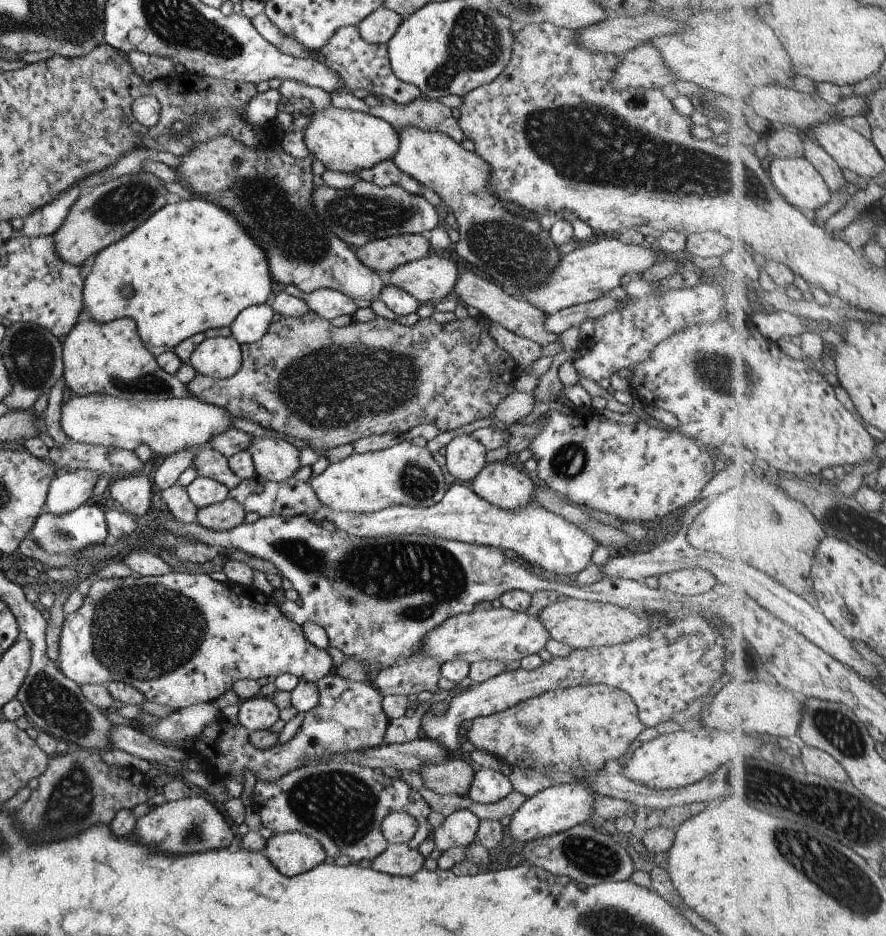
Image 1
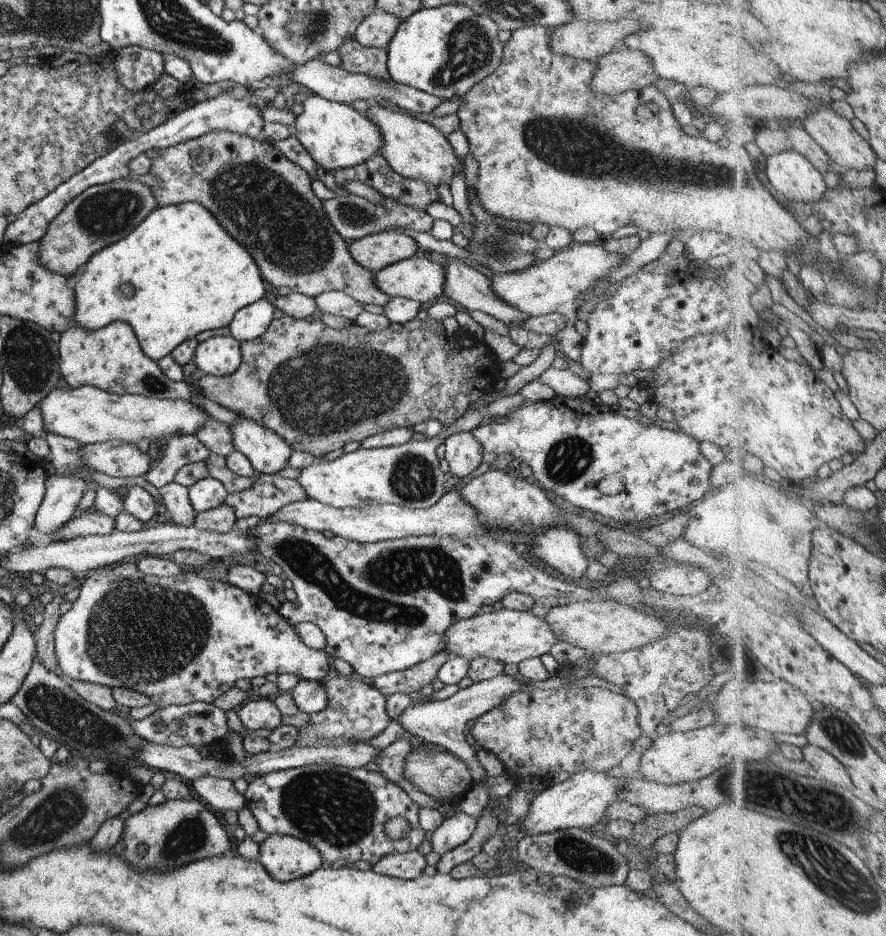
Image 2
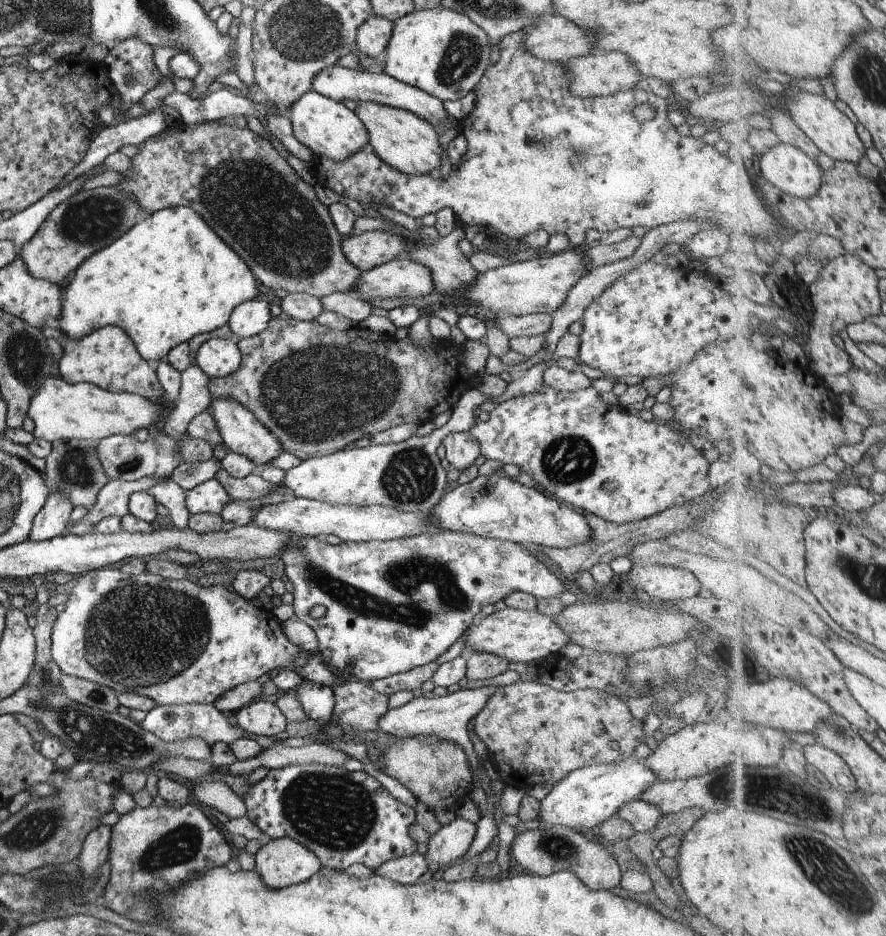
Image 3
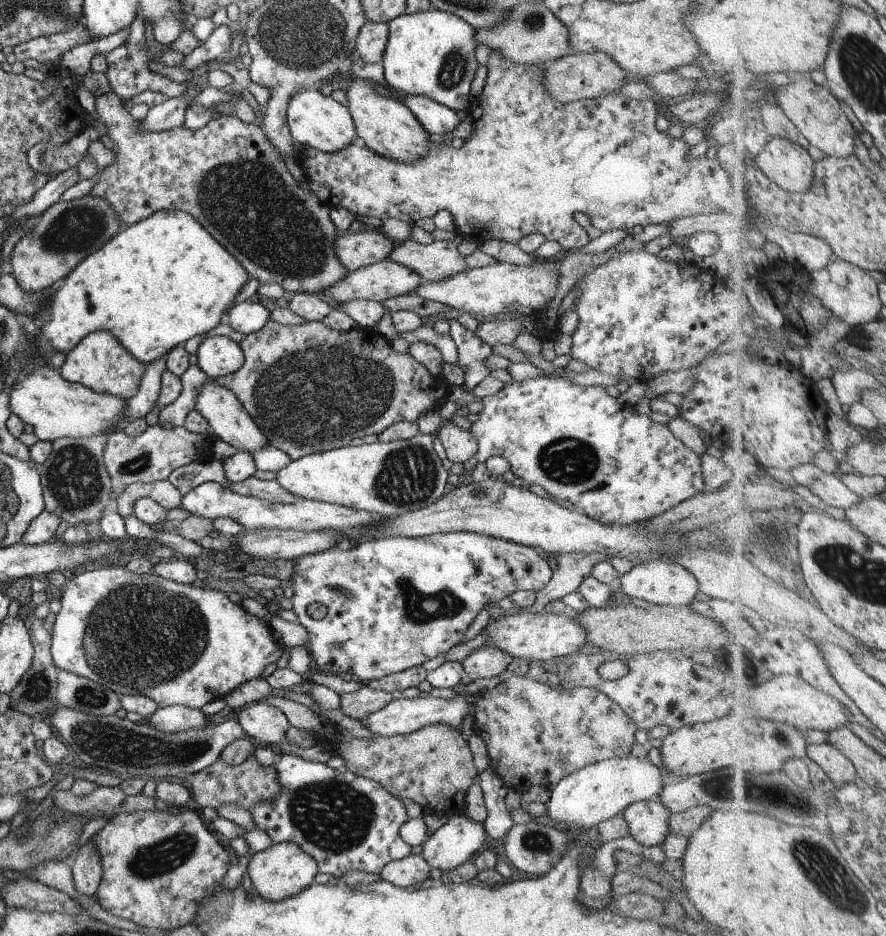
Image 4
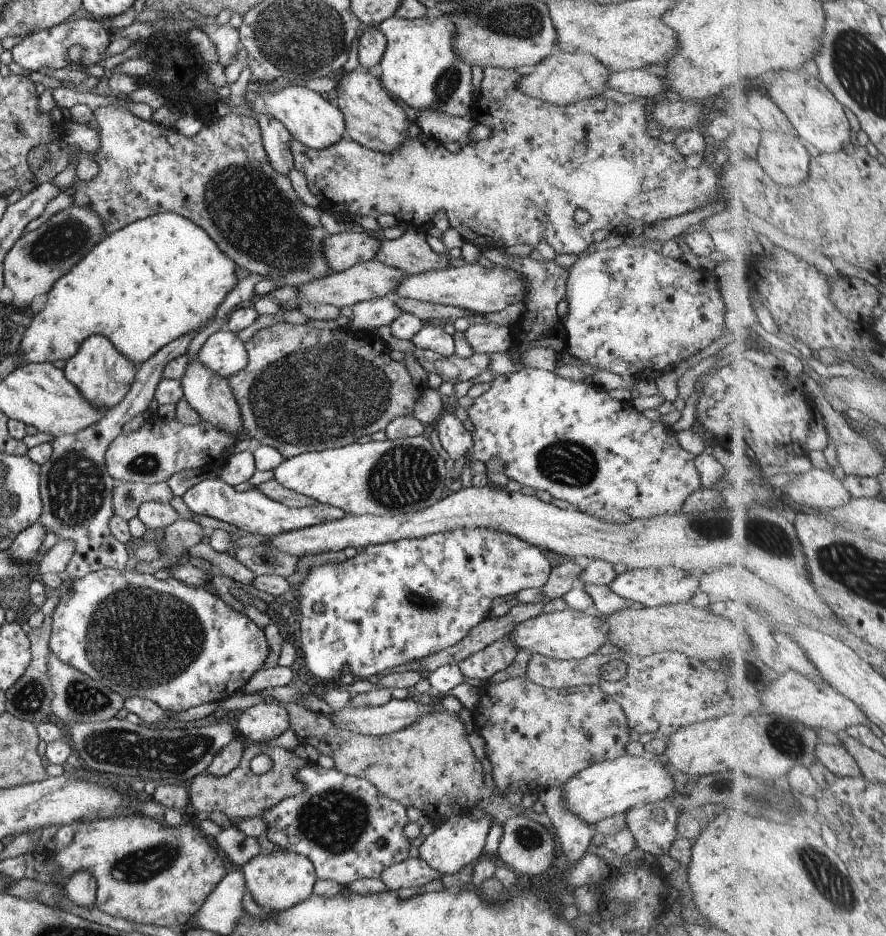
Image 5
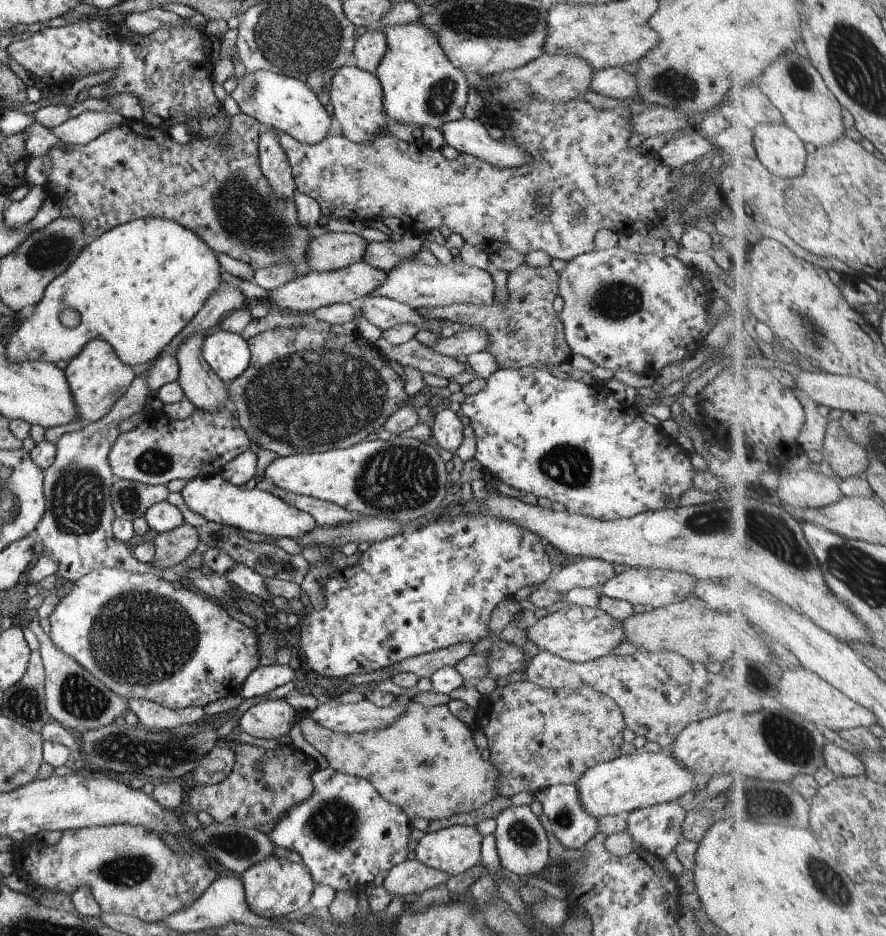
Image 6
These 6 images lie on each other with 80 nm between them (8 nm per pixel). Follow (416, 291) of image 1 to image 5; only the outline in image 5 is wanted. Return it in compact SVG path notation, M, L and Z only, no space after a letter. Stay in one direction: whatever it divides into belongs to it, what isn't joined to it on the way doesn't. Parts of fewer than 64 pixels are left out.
M377 259L360 262L353 265L347 270L338 273L326 274L321 279L305 283L303 286L296 287L299 289L299 296L295 300L296 308L301 301L309 301L310 303L325 303L336 306L338 309L343 306L351 306L359 301L366 301L369 299L376 299L379 297L390 297L391 293L400 285L404 279L404 272L389 266L381 264Z

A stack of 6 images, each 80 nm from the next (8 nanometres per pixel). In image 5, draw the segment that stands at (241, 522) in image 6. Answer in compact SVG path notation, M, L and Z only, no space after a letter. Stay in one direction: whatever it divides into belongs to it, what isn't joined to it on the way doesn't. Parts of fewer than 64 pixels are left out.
M220 478L203 479L196 485L185 491L182 501L191 513L209 516L227 524L233 524L242 533L261 534L261 536L273 536L295 529L304 529L313 525L320 525L329 521L336 521L347 516L340 508L327 503L313 503L304 507L288 507L281 503L268 499L256 488L237 492Z

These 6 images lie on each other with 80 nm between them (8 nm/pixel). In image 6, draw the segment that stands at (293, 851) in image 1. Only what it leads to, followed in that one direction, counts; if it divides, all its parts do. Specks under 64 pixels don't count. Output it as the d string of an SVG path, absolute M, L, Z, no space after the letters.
M269 855L246 868L240 874L240 881L249 910L257 916L270 919L307 906L314 887L310 872L302 861L291 862L287 858L278 858L274 855Z

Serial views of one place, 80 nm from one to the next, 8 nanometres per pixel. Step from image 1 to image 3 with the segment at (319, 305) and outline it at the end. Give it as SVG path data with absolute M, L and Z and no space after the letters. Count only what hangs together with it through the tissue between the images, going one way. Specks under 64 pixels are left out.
M329 293L319 300L323 311L337 313L356 323L371 314L372 306L369 303L347 293Z

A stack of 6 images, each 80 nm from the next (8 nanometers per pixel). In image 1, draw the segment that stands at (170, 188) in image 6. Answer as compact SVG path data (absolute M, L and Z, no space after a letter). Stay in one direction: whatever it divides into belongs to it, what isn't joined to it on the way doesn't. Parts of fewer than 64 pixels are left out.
M217 136L204 142L189 143L188 154L177 156L179 163L171 168L180 175L177 183L183 188L189 189L197 199L204 198L213 204L217 204L219 210L229 212L241 226L244 227L245 236L249 236L257 246L262 246L267 258L267 268L271 280L284 284L293 284L304 296L317 289L333 289L341 292L352 300L378 299L380 293L381 278L362 265L354 255L353 249L349 248L342 240L339 240L315 214L310 201L312 191L311 167L314 160L311 154L302 159L289 156L278 146L267 148L249 148L241 142L229 138L229 136Z

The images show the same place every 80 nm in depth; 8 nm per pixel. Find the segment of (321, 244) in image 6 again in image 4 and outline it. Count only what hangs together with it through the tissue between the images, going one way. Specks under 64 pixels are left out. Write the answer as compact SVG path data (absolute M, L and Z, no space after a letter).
M368 227L338 236L333 244L336 257L347 272L387 259L395 246L380 229Z

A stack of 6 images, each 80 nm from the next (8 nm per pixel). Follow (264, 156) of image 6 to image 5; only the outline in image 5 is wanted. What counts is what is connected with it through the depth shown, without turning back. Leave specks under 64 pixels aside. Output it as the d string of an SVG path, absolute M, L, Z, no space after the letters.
M259 113L256 116L260 128L261 140L270 165L278 172L287 175L293 167L289 141L289 131L270 114Z

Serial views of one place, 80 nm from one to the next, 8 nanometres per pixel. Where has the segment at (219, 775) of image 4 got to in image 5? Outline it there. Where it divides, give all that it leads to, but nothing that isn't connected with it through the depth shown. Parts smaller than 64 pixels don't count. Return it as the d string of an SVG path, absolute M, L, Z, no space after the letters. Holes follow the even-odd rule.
M247 741L243 743L243 746L242 759L237 767L225 776L207 776L205 772L196 774L189 782L189 792L187 792L189 802L195 810L223 812L233 826L235 821L260 816L261 811L270 809L284 798L297 794L302 789L302 784L294 779L294 774L297 769L308 764L294 756L291 751L277 746L254 744ZM258 754L267 754L273 765L264 775L255 776L249 770L249 761Z

